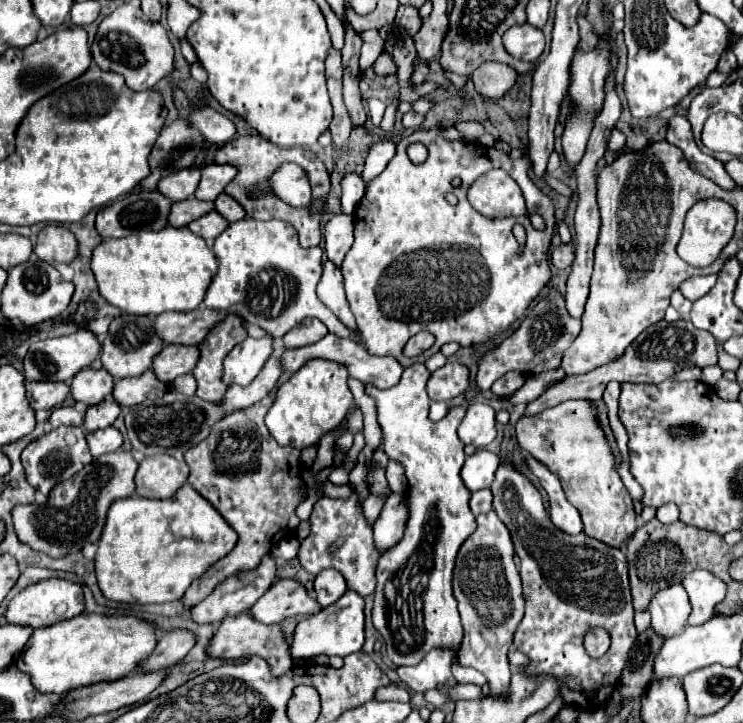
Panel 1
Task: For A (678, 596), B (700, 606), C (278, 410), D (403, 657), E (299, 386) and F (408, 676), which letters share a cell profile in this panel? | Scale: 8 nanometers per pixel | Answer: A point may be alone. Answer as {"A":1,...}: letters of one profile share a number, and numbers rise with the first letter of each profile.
{"A":1,"B":2,"C":3,"D":4,"E":3,"F":5}

